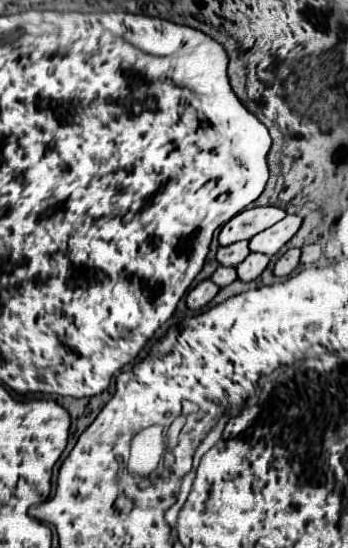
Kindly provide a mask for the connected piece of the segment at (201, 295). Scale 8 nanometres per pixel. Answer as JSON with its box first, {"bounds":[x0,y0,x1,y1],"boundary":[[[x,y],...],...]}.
{"bounds":[186,279,218,309],"boundary":[[[210,279],[200,281],[200,283],[188,293],[186,305],[188,305],[188,309],[200,309],[200,307],[204,307],[206,303],[210,303],[210,301],[216,297],[216,293],[218,293],[218,287],[216,287]]]}

